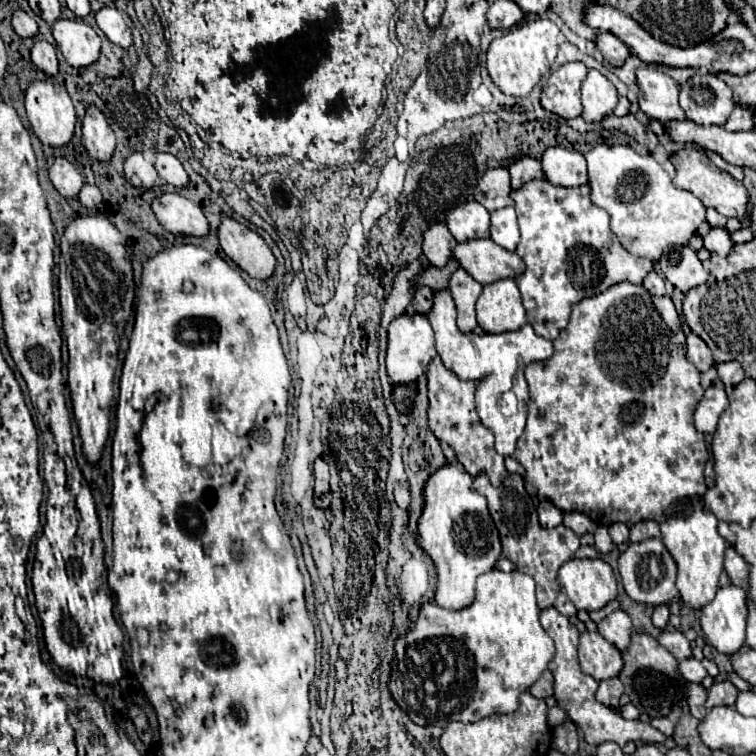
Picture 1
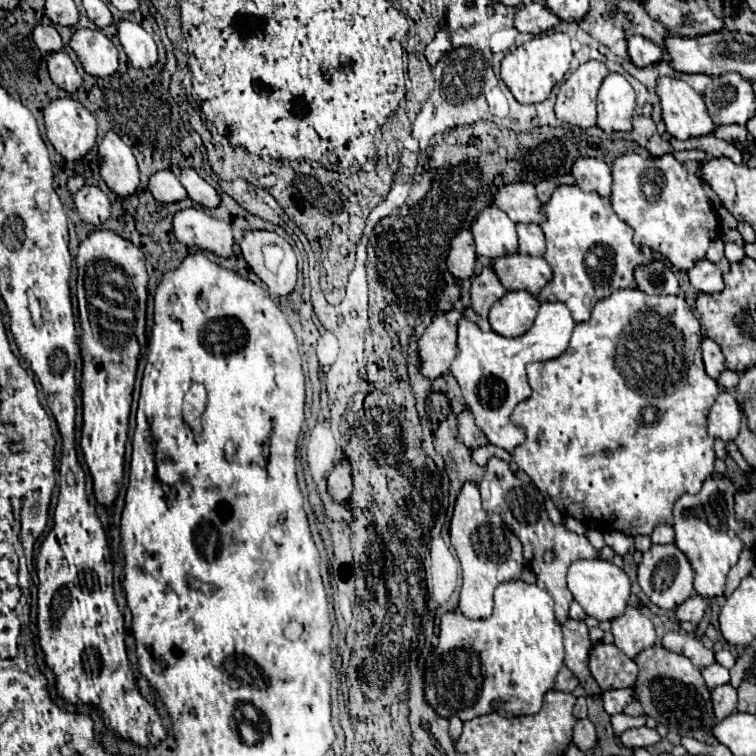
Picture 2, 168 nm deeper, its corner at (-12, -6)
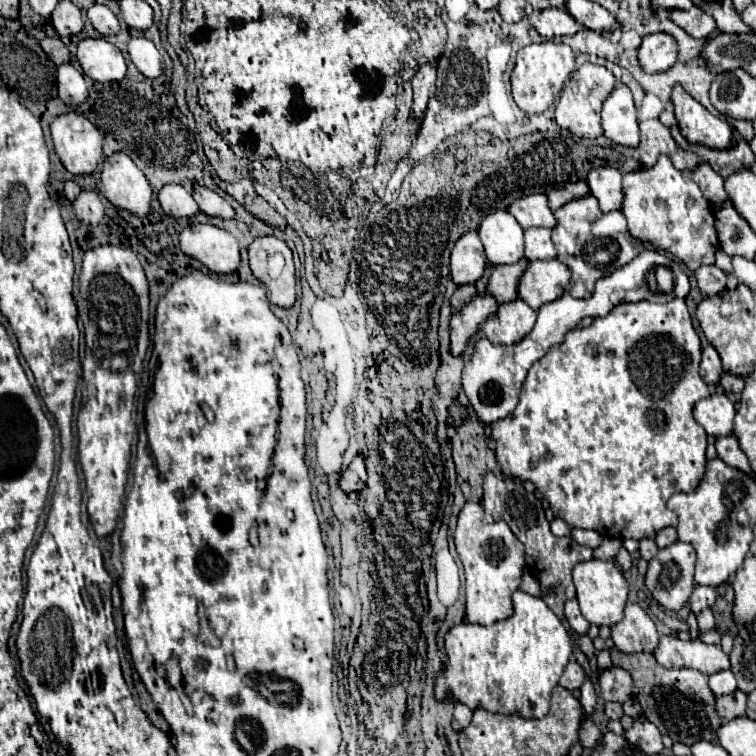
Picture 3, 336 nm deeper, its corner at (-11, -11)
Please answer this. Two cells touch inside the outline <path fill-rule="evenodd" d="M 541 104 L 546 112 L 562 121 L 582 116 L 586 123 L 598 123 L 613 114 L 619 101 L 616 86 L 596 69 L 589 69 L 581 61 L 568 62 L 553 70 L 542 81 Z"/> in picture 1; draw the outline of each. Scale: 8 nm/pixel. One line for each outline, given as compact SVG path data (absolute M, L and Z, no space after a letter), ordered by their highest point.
M581 61L568 62L542 81L541 104L546 112L562 121L581 116L581 86L589 68Z
M589 69L581 86L582 119L586 123L598 123L613 114L618 105L616 86L596 69Z

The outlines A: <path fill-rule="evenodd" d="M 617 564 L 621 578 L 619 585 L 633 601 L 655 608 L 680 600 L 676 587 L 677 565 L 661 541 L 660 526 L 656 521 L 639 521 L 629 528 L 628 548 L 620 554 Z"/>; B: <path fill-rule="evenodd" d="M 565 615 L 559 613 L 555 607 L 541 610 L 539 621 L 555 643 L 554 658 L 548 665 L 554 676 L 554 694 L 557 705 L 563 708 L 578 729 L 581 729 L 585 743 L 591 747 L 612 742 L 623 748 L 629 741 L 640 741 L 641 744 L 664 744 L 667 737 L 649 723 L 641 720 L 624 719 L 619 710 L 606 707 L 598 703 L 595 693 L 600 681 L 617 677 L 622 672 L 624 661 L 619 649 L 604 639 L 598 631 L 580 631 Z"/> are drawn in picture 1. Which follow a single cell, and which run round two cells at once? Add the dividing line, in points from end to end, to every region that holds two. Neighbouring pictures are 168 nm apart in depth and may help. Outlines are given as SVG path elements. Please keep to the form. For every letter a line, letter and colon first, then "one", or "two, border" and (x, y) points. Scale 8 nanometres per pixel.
A: two, border (660, 538), (650, 537), (636, 542), (629, 542)
B: two, border (580, 634), (576, 648), (579, 667), (599, 681)

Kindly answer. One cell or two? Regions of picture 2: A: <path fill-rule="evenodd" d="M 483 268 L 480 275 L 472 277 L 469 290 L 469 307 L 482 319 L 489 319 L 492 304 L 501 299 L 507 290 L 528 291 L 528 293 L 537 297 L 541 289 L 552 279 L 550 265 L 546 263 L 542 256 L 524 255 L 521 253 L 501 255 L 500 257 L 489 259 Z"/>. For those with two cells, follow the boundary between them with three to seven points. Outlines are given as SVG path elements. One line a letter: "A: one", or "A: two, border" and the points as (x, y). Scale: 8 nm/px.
A: two, border (488, 264), (498, 280), (507, 289)

